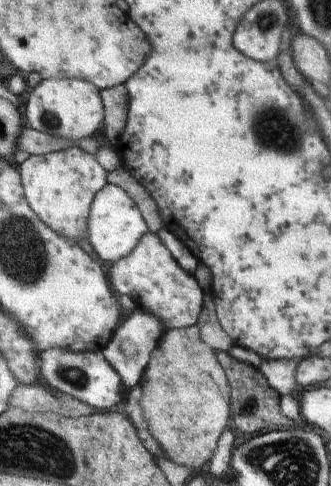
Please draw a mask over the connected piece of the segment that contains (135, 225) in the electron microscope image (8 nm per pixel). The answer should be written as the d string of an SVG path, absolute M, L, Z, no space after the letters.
M109 183L105 189L98 192L90 211L87 240L102 261L114 263L127 257L150 232L149 224L126 190Z

